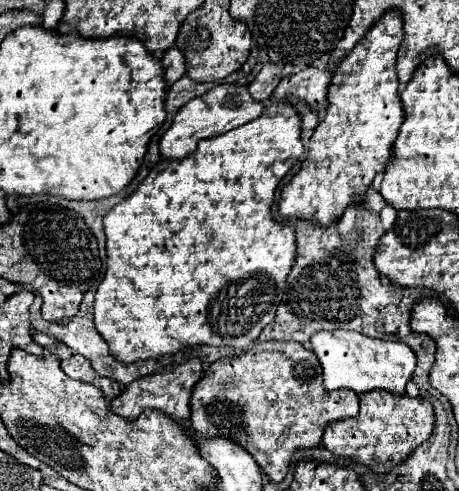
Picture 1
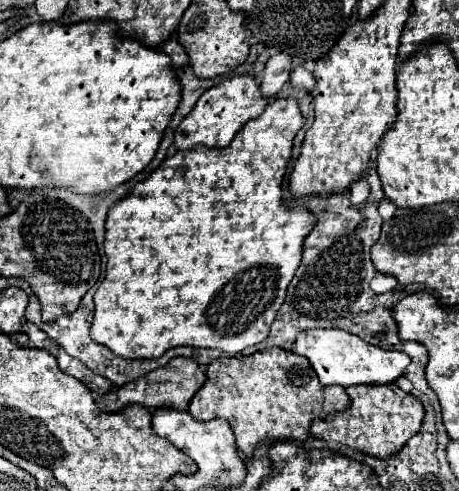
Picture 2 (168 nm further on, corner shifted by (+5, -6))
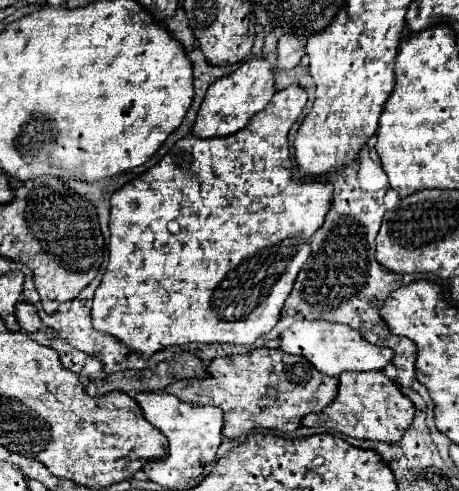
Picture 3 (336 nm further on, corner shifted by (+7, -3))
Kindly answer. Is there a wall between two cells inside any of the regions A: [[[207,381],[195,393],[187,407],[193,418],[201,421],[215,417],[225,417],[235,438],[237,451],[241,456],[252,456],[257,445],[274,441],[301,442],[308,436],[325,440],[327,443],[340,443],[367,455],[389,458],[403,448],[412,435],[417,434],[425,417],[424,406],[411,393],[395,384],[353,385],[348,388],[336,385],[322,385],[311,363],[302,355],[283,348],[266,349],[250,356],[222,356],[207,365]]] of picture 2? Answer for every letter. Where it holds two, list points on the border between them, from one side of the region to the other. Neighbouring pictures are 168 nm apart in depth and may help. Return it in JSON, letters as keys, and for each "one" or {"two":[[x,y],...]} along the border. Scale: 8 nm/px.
{"A":{"two":[[345,388],[350,403],[342,411],[317,417],[310,424],[310,434]]}}

